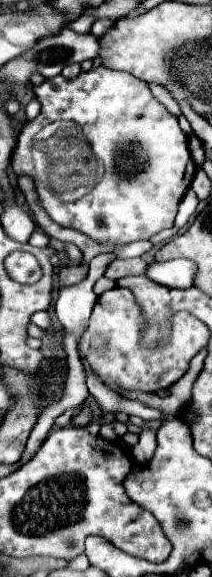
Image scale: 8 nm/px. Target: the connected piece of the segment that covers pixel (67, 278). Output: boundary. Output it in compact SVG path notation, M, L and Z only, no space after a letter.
M71 265L71 267L61 267L59 269L59 287L69 287L87 277L87 265Z

